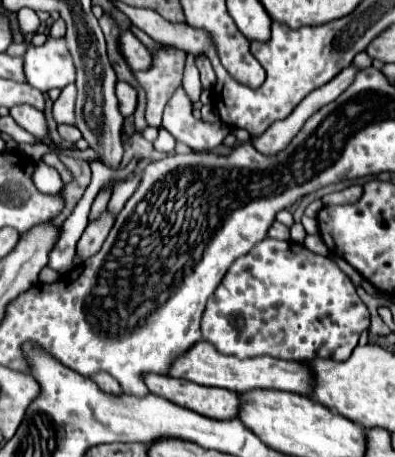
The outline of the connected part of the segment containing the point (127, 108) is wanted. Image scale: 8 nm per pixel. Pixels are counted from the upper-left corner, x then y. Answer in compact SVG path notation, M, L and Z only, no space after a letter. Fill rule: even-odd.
M119 81L117 87L115 87L115 93L117 93L117 99L119 99L121 113L123 113L125 117L127 117L127 115L133 115L135 105L137 105L137 93L135 93L135 89L133 89L129 83Z

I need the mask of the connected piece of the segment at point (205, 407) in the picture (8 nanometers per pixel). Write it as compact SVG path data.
M145 375L145 383L153 395L165 397L167 401L191 409L211 419L237 419L241 399L237 393L219 387L199 387L191 381L179 381L167 375Z

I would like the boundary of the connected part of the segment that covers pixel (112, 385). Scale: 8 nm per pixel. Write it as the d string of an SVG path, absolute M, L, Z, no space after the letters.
M97 373L95 377L93 377L93 381L99 385L99 389L103 389L105 393L109 393L109 395L121 395L121 387L119 387L119 383L111 377L111 375L107 375L107 373Z

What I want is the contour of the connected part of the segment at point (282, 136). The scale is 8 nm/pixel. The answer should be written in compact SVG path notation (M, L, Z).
M349 65L347 69L343 69L335 79L331 79L327 85L315 89L313 93L309 93L295 109L293 113L283 119L283 121L275 121L275 125L271 125L271 129L267 129L259 139L251 139L251 143L255 145L255 149L267 157L283 151L293 137L301 131L301 127L307 123L307 119L317 113L323 105L335 101L353 81L355 75L361 69L357 65Z

